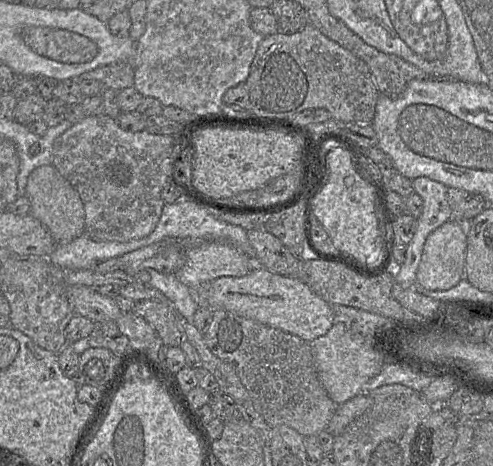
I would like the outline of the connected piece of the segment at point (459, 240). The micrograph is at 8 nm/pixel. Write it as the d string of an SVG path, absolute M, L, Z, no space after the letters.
M451 219L434 230L426 239L416 271L416 282L427 290L448 290L465 275L466 258L465 223Z

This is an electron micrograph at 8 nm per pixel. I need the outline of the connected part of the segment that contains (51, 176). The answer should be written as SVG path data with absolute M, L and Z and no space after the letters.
M52 164L40 166L30 173L26 197L31 202L29 214L47 228L57 245L67 244L85 232L83 202L74 187Z

